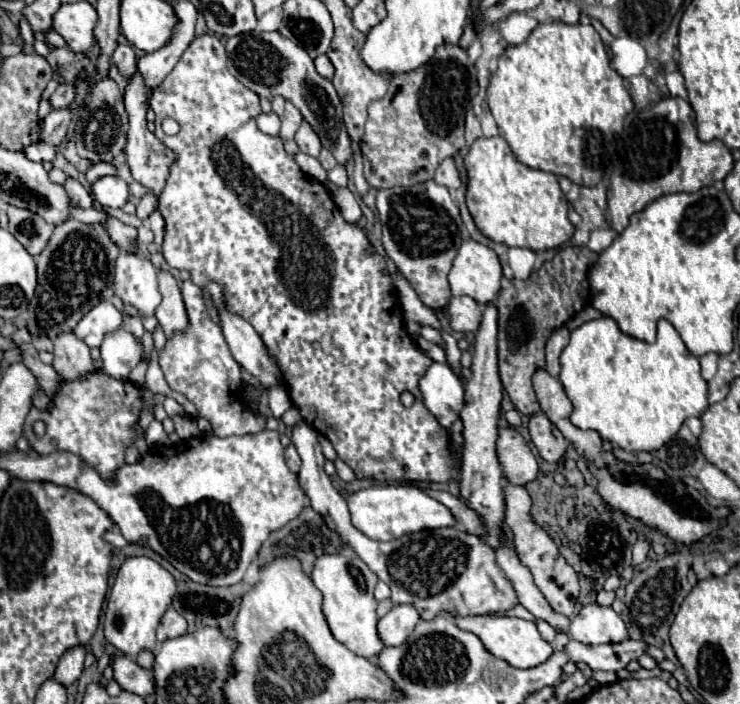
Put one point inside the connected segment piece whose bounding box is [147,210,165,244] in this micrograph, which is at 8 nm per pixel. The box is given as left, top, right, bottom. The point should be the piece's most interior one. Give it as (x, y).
(155, 220)

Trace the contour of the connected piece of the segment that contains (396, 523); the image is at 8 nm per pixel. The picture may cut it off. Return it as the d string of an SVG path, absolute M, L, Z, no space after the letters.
M403 484L369 486L363 490L357 490L347 496L347 504L349 504L353 526L373 540L393 540L407 532L417 532L417 530L425 530L425 528L435 530L435 528L445 528L445 526L455 524L455 518L443 504L429 498L419 488L411 488L411 486L403 486Z

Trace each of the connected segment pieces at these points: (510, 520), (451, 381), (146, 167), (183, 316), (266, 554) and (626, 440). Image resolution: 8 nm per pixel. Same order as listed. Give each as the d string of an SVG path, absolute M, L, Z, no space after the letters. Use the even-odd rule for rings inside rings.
M505 486L505 524L513 532L513 544L517 550L517 556L523 566L529 568L533 574L533 582L539 588L539 592L545 596L549 606L561 614L571 616L579 598L579 578L573 566L561 556L557 544L553 538L533 520L531 516L531 498L523 486Z
M431 364L419 380L425 406L443 428L451 428L463 408L463 382L453 374L449 364Z
M139 72L135 74L135 78L129 80L127 88L125 88L125 110L129 114L129 132L127 132L127 144L123 148L127 166L133 174L133 178L143 184L149 192L153 192L155 196L161 196L165 182L169 178L171 172L171 164L177 160L177 154L167 148L159 138L155 138L153 132L149 132L147 124L145 124L145 110L147 110L147 90L143 84L143 78L139 76Z
M159 272L159 292L163 296L163 302L159 304L155 316L165 336L171 338L175 332L185 332L189 326L187 310L181 298L181 290L169 272Z
M307 508L307 510L303 510L303 514L299 514L299 518L291 520L283 530L279 530L279 532L271 534L271 538L267 538L267 542L259 550L257 566L263 568L263 566L267 566L269 562L273 562L277 558L293 556L293 558L297 558L301 562L303 572L309 576L315 558L319 558L323 554L323 544L325 544L327 554L339 552L339 536L331 534L331 530L327 530L327 526L323 528L323 518L319 518L319 514L315 514L315 510Z
M599 318L581 324L571 332L569 344L561 352L559 380L567 398L573 402L571 422L579 430L595 430L603 440L621 446L627 452L655 452L671 440L689 416L701 416L707 404L707 382L701 378L699 360L683 344L679 332L667 322L659 320L657 340L647 344L643 340L621 334L613 318Z

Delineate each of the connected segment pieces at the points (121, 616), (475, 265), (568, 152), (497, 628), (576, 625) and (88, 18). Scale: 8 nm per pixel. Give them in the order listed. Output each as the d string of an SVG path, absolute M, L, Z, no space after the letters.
M131 556L117 572L105 612L105 640L129 658L137 658L143 650L155 650L155 630L175 594L173 576L155 560L145 556Z
M469 238L459 248L459 254L449 272L451 294L483 294L485 300L491 300L499 294L501 278L503 274L497 254Z
M561 20L539 24L527 42L507 46L499 56L499 68L487 88L487 104L499 126L499 136L507 140L515 158L529 168L545 170L569 178L573 184L595 188L603 178L601 154L605 142L623 132L623 122L633 110L631 94L623 78L609 66L609 56L601 36L591 24L565 24Z
M475 616L475 618L451 618L461 630L469 630L473 634L477 634L481 638L481 642L485 644L485 648L509 662L513 668L535 668L543 662L549 660L549 656L553 654L553 648L549 642L545 642L537 630L537 626L533 622L527 620L519 620L519 618L509 618L509 616Z
M587 604L571 618L569 636L583 644L611 644L627 638L627 628L613 608Z
M89 2L63 4L53 16L53 30L59 32L73 52L87 52L93 44L97 12Z

